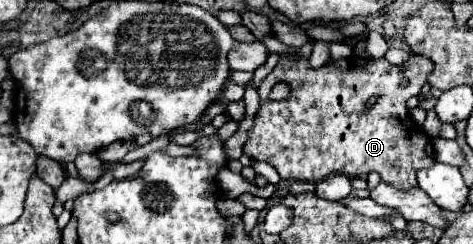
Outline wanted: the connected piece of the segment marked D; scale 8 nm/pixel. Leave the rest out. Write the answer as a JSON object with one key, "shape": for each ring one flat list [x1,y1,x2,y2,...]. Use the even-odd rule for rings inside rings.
{"shape":[[412,54,412,56,402,64,404,74,402,74,400,66,390,64,390,62,384,60,384,58,376,58,376,60,370,58,370,60,366,60,366,58,350,56,350,58,344,58,344,60,336,60,336,62,332,60,332,62,328,62,326,66,320,66,320,68,312,68,310,62,308,62,306,58,288,58,288,56,280,56,276,68,274,68,274,70,260,82,260,86,258,86,260,110,256,112,256,116,254,116,254,126,252,126,252,130,248,132,248,140,246,140,246,144,244,144,244,154,250,156,250,158,254,158,254,160,262,160,262,162,272,164,272,166,278,170,278,174,280,174,282,180,320,182,320,180,328,178,330,174,338,174,338,172,348,174,348,176,362,176,362,174,368,174,368,172,376,170,376,172,382,176,382,180,388,180,390,184,396,184,396,186,400,186,400,188,416,186,416,172,418,172,420,168,432,166,432,164,436,162,436,158,434,158,432,142,426,138,426,134,422,132,422,128,410,118,410,114,408,114,408,124,406,124,406,100,408,100,408,96,418,96,418,94,420,94,420,88,422,88,422,84,426,82,426,76,432,72,432,68,434,68,432,60,428,60,428,58,424,58,424,56,416,56,416,54],[402,76,408,78,408,86,406,86,406,88,400,88],[276,82,286,82,286,84,290,86,290,96,288,96,286,100,276,102,276,100,270,100,270,98,268,98,268,94,270,94,270,90,272,90,272,86,274,86],[372,96,380,96,380,98,378,98,378,102,376,102,374,106,368,106,368,100,370,100]]}

